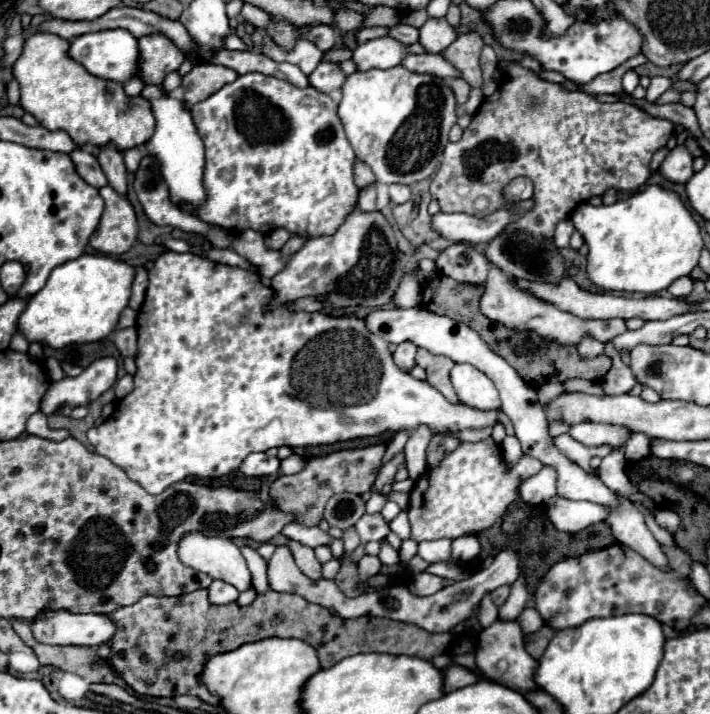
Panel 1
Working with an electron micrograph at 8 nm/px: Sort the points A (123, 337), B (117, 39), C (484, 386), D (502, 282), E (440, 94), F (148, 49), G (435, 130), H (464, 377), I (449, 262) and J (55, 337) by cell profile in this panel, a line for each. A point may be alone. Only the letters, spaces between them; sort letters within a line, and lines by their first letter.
A
B
C H
D
E G
F
I
J

